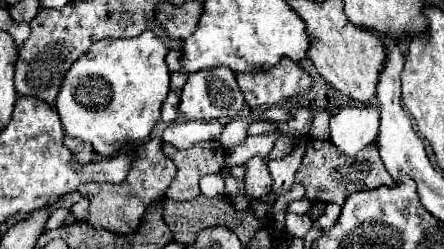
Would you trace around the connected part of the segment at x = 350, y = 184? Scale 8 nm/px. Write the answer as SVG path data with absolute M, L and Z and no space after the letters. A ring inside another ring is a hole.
M307 137L305 141L307 141L307 151L305 151L301 167L295 175L295 181L305 187L309 201L343 205L345 199L355 191L369 191L369 189L377 189L381 185L387 185L387 187L395 185L393 177L385 171L385 165L381 163L377 143L371 143L357 155L349 157L349 155L341 153L331 141L319 141L319 139L311 139L311 137Z

